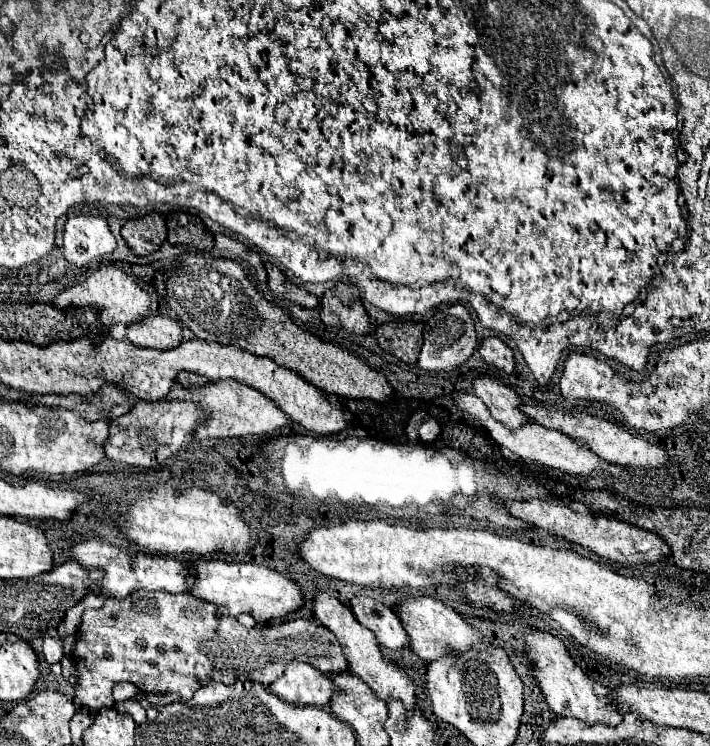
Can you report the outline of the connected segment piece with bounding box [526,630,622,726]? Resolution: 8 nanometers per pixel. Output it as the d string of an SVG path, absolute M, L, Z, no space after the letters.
M536 630L526 636L526 644L526 656L532 662L532 674L538 680L544 696L548 698L548 706L554 714L578 718L582 722L606 722L608 726L616 726L622 722L622 714L612 706L610 690L606 690L600 682L588 676L578 664L574 664L568 650L558 638Z

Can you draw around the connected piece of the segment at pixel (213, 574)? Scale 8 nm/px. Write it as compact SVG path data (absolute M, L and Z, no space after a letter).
M196 560L196 576L188 576L192 594L196 598L226 606L232 616L248 612L256 622L268 622L284 618L304 606L304 594L300 586L278 570L272 570L256 562L224 562L224 560Z

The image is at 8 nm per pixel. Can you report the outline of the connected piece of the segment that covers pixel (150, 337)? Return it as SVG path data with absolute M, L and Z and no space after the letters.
M150 314L142 322L128 326L128 340L142 348L170 350L182 342L182 326L174 318Z

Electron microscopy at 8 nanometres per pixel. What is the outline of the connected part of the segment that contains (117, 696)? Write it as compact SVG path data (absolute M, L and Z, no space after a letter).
M122 682L122 684L114 686L114 700L116 700L116 702L128 700L128 698L132 698L134 694L138 694L138 688L136 688L134 684L126 684L126 682Z

